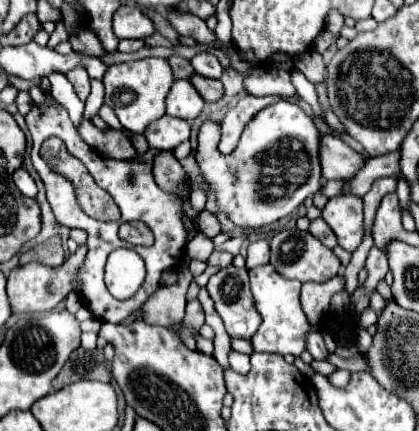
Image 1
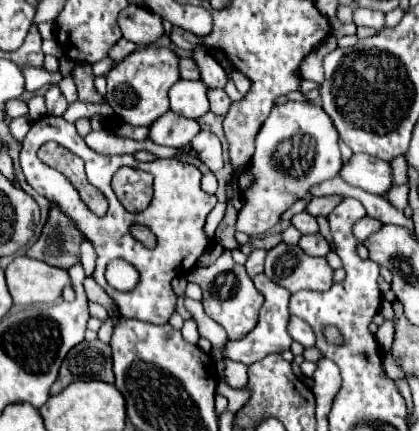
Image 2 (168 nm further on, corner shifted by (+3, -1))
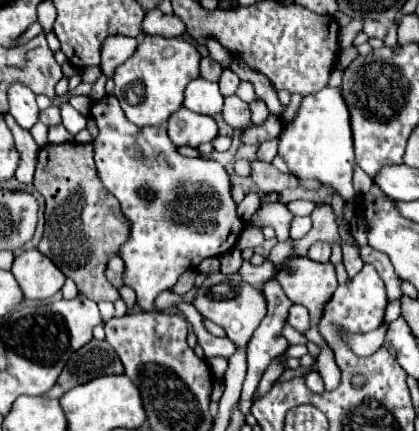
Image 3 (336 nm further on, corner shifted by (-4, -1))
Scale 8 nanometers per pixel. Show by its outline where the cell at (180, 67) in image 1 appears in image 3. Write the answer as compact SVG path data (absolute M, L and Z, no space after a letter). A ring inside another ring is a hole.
M201 58L199 70L201 70L201 78L205 78L209 82L217 82L219 74L223 72L223 68L215 60L211 60L211 58Z

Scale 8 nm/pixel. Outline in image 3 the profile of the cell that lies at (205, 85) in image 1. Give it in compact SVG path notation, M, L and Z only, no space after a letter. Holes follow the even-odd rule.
M227 96L227 98L225 98L225 104L223 104L221 114L223 114L225 122L227 122L231 128L235 128L235 130L239 130L239 128L243 128L243 126L247 126L247 124L251 122L249 104L243 102L243 100L237 98L237 96Z

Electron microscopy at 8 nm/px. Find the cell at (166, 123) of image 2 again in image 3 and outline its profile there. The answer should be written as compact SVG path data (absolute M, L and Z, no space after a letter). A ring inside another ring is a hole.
M189 110L189 122L181 112L175 112L167 120L167 134L175 146L199 146L211 142L217 136L217 124L211 116L195 114Z

